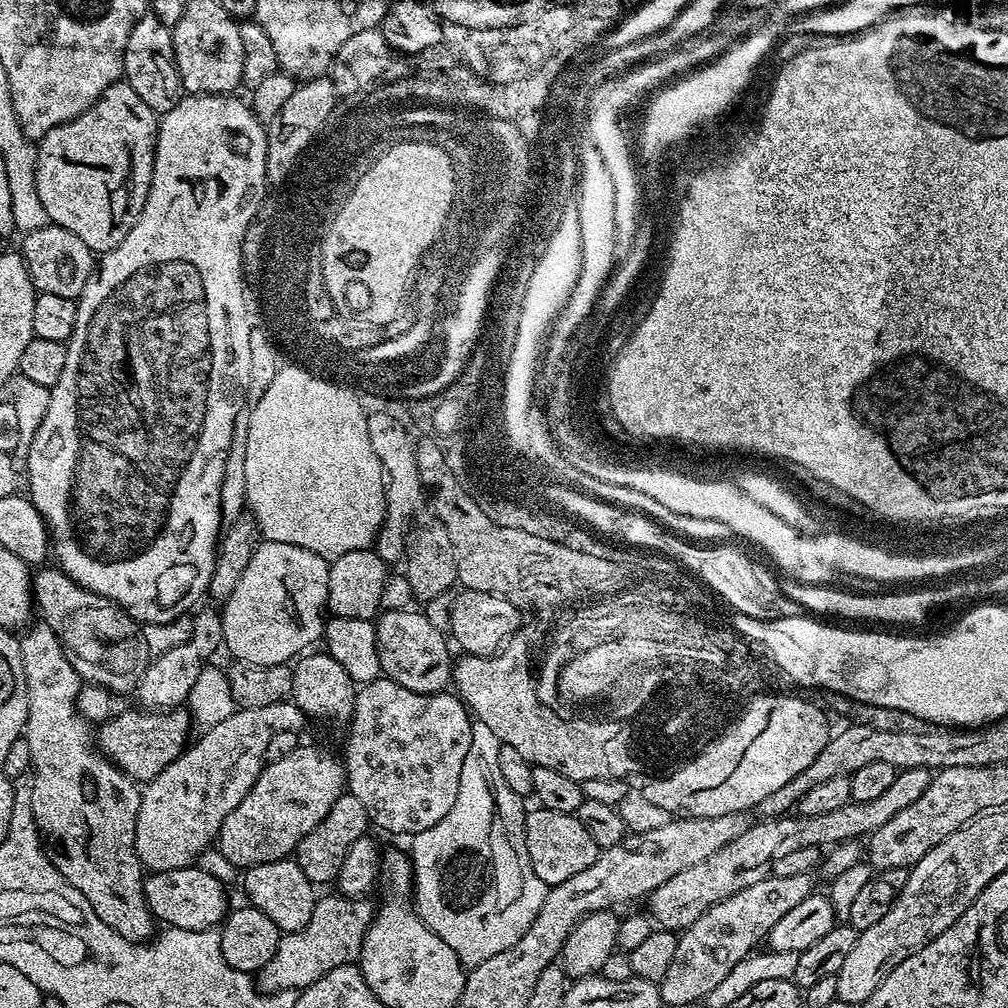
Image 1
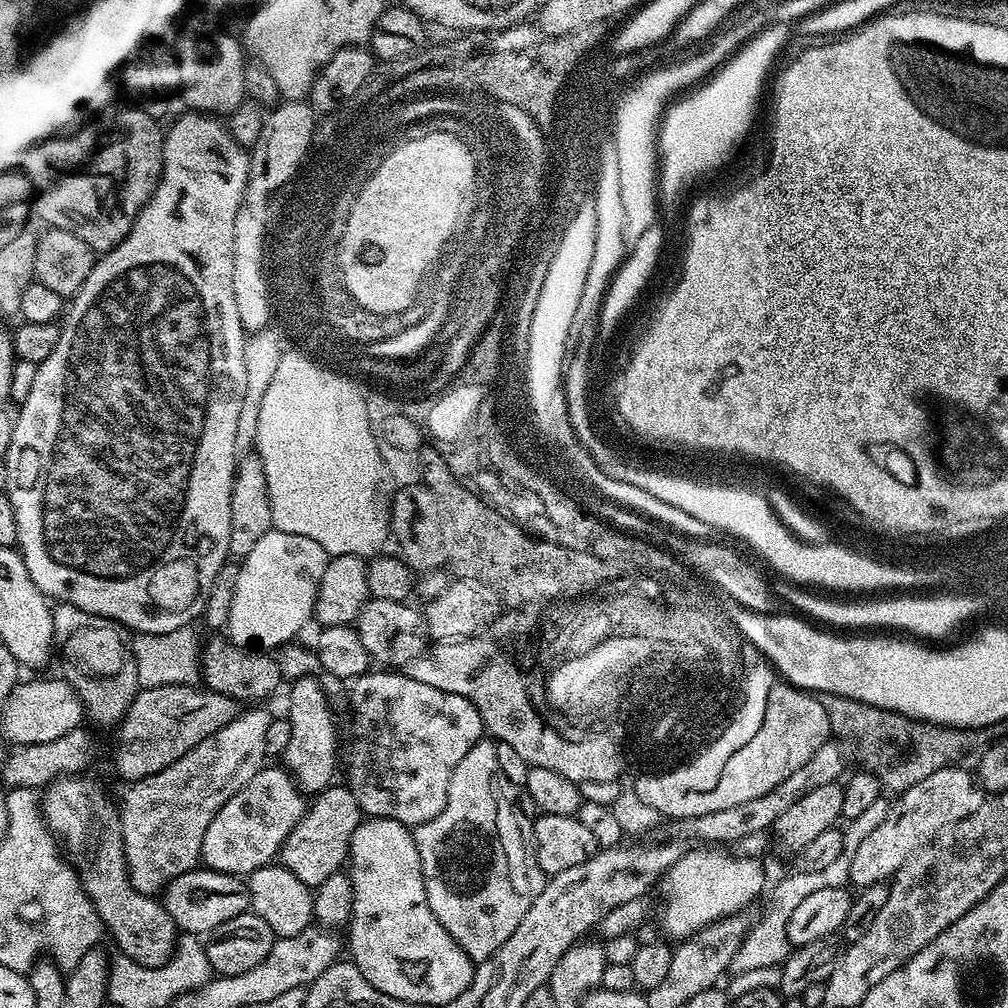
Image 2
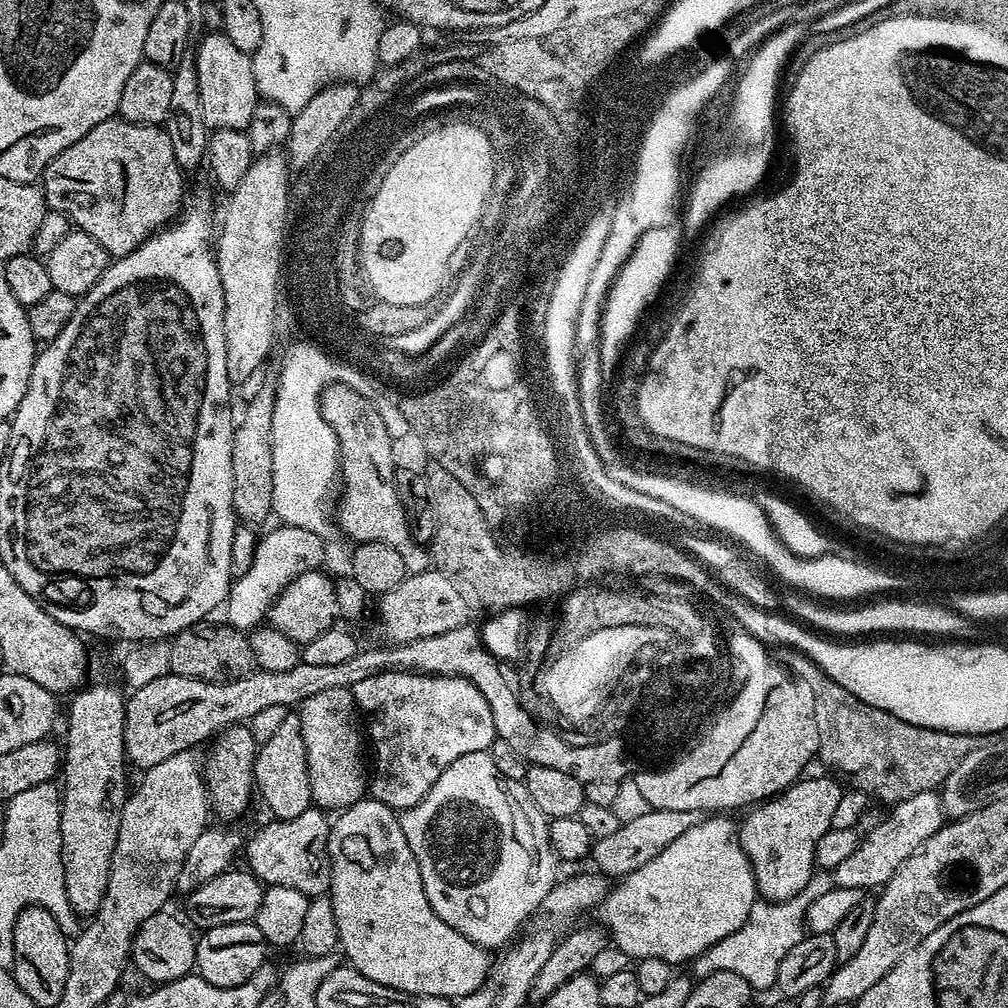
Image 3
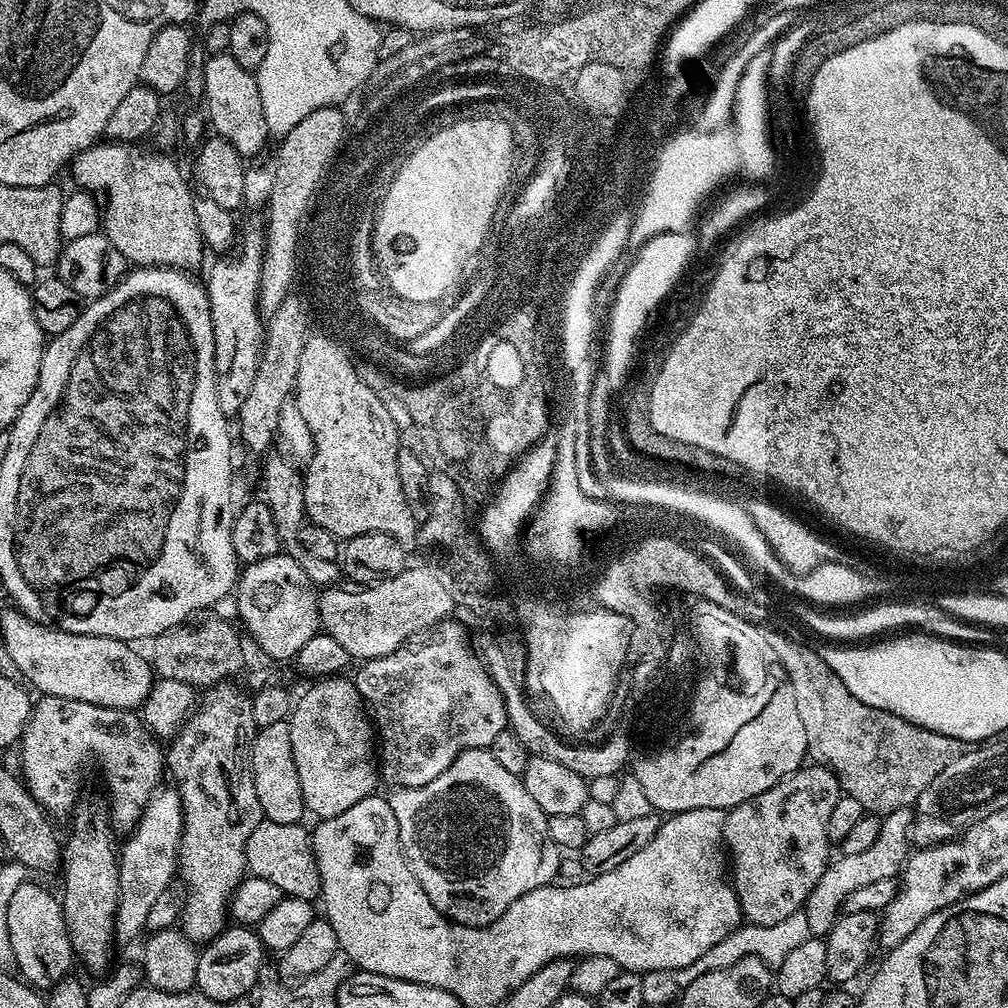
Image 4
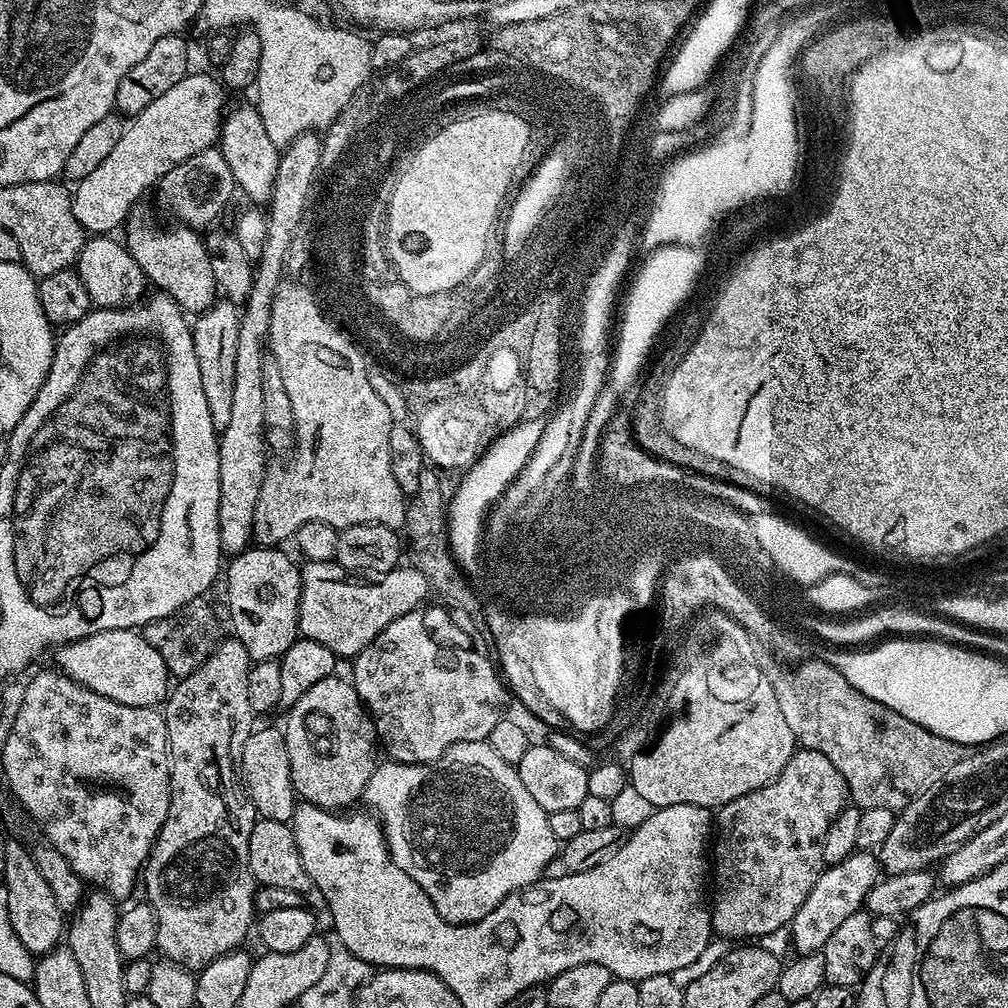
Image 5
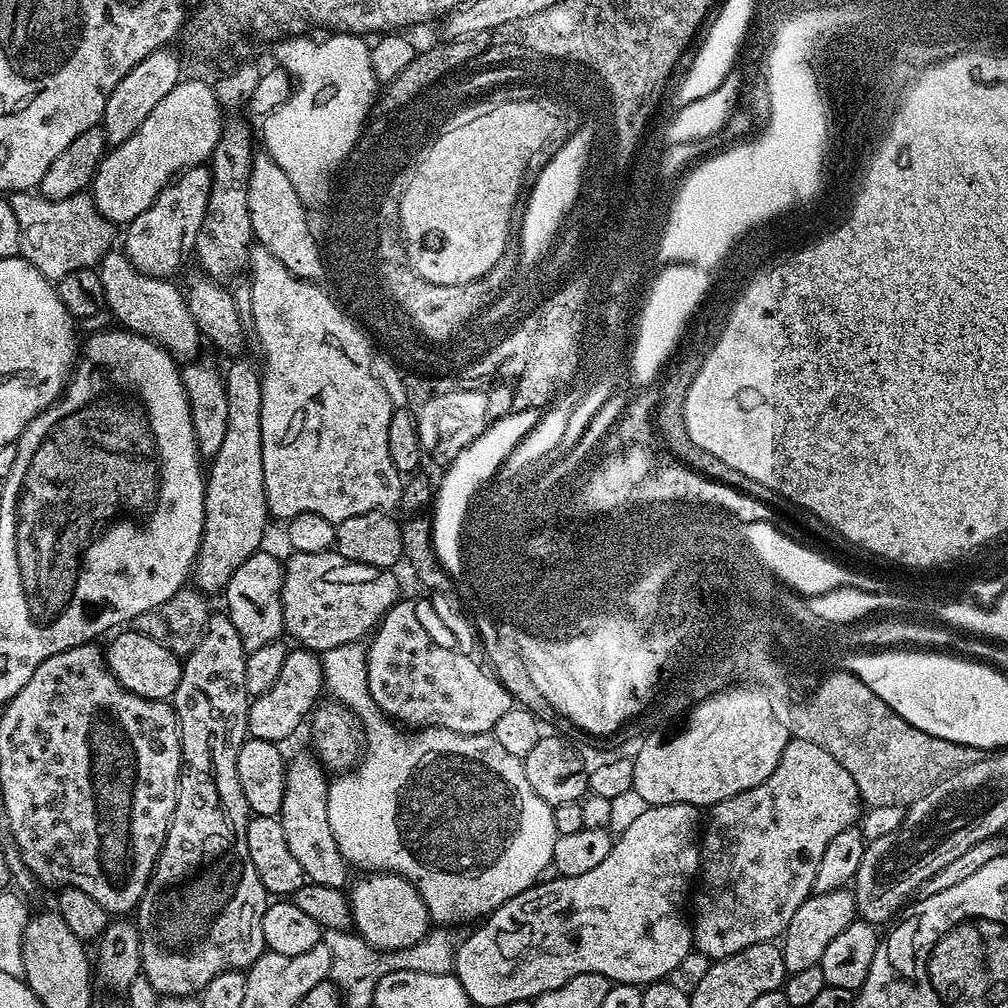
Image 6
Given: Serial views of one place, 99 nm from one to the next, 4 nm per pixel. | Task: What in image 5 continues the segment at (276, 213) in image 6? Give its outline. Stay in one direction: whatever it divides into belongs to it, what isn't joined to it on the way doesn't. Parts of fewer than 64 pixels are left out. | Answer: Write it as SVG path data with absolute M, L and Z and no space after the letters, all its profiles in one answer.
M240 104L233 112L231 109L225 115L224 122L220 125L218 147L230 166L230 174L234 174L234 182L239 191L244 191L252 199L249 201L253 205L264 206L268 199L273 199L274 178L282 152L274 142L270 142L270 134L266 134L259 107L249 104Z

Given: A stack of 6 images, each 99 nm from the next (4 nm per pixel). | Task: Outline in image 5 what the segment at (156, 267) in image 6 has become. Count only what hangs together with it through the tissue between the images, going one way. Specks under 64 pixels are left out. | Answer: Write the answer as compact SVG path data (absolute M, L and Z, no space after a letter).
M216 146L194 154L194 158L186 158L186 162L178 162L158 183L161 206L170 215L177 216L181 225L197 230L208 230L215 225L212 223L223 214L224 207L232 200L232 191L235 193L237 188L234 174L230 174L230 166Z

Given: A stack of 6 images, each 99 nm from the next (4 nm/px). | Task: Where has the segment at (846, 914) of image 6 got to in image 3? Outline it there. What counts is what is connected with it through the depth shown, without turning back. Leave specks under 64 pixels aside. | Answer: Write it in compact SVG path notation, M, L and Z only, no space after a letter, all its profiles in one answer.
M935 791L914 794L914 798L906 798L900 804L891 805L888 817L877 819L876 825L867 829L860 837L858 850L850 854L837 868L831 869L830 875L837 888L879 889L888 883L888 879L934 834L944 827L946 817L939 795Z

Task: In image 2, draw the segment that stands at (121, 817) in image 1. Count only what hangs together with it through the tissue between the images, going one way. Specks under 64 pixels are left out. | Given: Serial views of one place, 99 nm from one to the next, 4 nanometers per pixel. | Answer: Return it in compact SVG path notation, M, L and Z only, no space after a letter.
M87 775L62 776L53 780L42 792L42 807L44 818L48 821L53 833L63 838L68 835L76 843L76 848L81 852L78 875L83 883L84 892L92 899L92 905L100 916L100 922L105 929L116 939L119 951L138 962L142 966L162 966L176 951L178 943L178 929L176 923L170 918L163 903L156 896L147 896L132 888L128 877L128 867L124 857L124 839L120 829L120 808L112 805L110 797L104 793L100 784L87 780Z

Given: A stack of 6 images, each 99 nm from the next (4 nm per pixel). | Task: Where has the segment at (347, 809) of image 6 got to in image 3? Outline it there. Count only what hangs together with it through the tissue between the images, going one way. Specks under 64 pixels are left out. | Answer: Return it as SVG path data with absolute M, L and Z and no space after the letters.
M491 751L462 754L458 762L450 762L438 782L430 786L426 798L413 808L403 809L399 817L402 834L406 834L410 850L414 850L430 906L446 926L484 948L503 949L557 883L558 861L548 841L549 821L534 806L521 781L506 778L498 771Z

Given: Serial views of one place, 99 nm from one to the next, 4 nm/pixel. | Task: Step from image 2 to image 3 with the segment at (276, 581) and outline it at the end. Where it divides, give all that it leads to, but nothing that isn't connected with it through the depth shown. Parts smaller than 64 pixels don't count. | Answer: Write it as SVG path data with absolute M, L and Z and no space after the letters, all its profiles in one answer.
M276 526L273 532L261 535L256 542L256 553L252 556L252 565L248 571L247 579L253 580L269 596L247 596L244 593L243 583L233 583L228 590L226 609L228 608L227 623L233 628L251 630L265 623L269 615L273 598L279 596L284 587L294 578L307 572L317 571L324 560L325 537L314 534L314 530L302 530L298 526Z

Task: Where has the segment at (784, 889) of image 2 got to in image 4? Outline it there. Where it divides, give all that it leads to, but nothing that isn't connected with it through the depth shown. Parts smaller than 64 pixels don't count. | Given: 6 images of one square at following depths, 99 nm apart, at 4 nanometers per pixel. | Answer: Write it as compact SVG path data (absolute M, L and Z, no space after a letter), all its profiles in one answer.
M803 910L790 914L790 918L782 918L782 922L774 922L774 926L745 923L734 929L726 938L722 938L722 942L718 942L718 946L710 946L710 950L706 950L706 954L702 954L702 958L690 962L690 966L676 969L676 981L683 990L686 986L690 986L690 982L694 982L694 978L702 978L702 974L710 974L710 970L730 966L730 962L738 962L738 958L747 956L757 956L763 964L775 970L797 946L802 946L802 942L809 939L810 933L806 926L806 914Z

